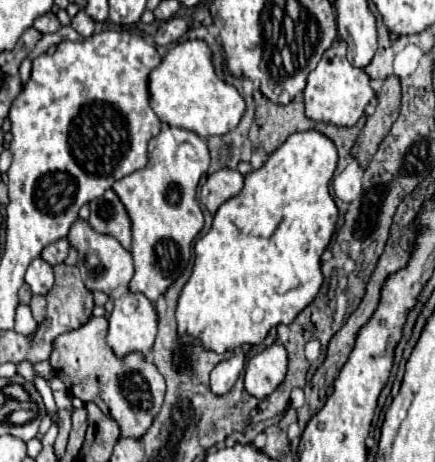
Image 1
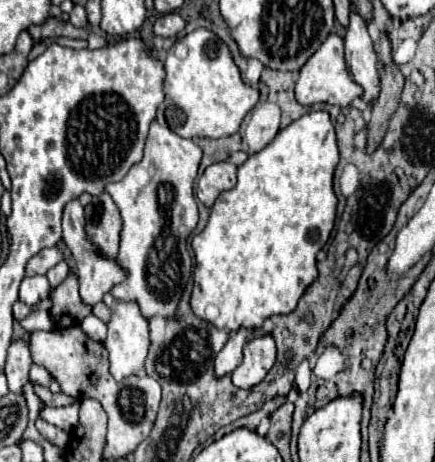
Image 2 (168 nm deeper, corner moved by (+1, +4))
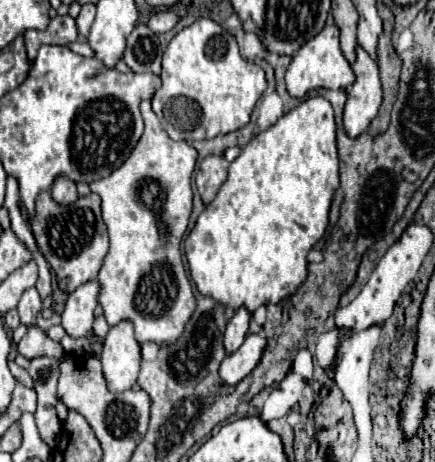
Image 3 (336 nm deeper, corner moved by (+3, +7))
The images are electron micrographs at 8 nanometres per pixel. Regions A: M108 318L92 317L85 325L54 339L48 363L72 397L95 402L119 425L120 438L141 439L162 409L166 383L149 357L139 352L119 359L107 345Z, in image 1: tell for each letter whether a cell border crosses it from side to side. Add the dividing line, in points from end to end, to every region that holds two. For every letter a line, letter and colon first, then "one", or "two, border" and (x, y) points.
A: one

